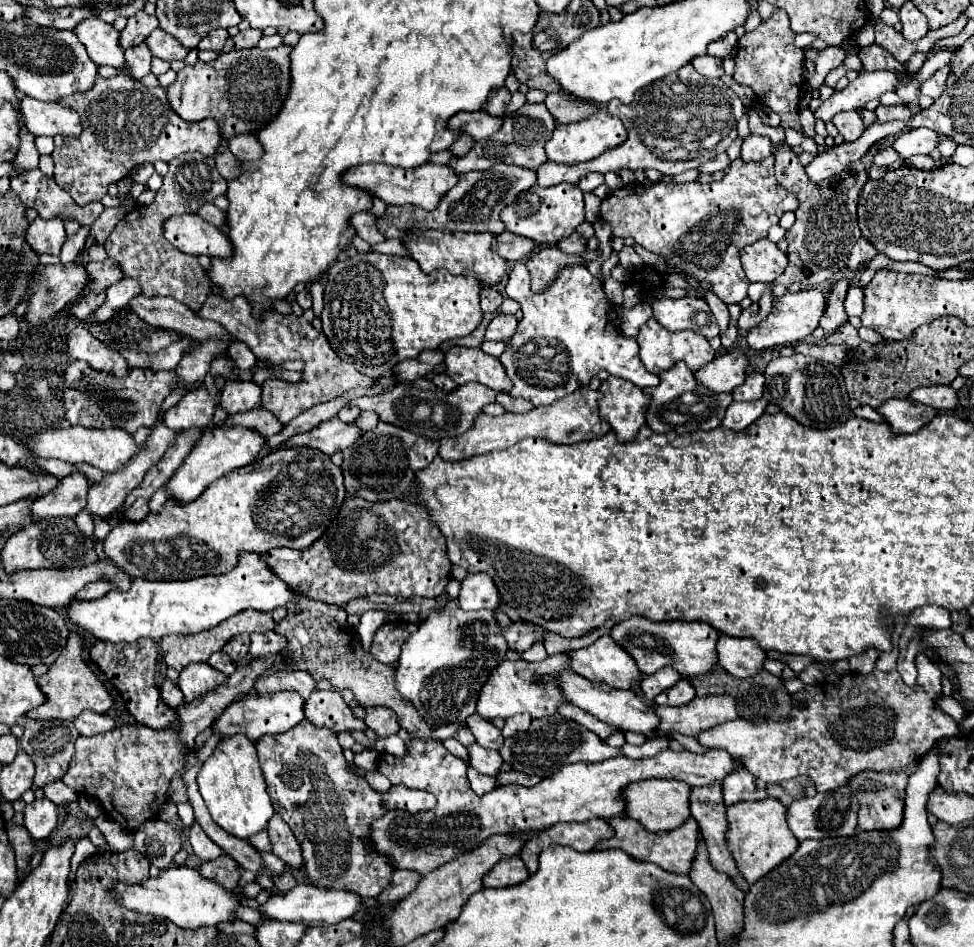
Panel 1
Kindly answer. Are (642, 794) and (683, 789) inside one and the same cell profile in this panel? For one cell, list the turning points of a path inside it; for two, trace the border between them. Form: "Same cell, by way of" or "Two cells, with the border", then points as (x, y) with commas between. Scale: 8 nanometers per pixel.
Same cell, by way of (679, 798)

